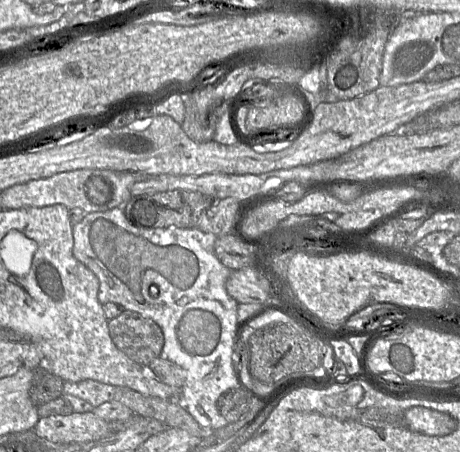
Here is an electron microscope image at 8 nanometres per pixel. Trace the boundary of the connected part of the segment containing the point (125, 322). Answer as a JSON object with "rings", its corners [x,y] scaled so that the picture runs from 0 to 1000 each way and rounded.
{"rings":[[[270,686],[257,701],[235,708],[235,728],[250,765],[291,801],[322,810],[333,794],[348,790],[357,741],[350,726],[330,706],[289,688]]]}

